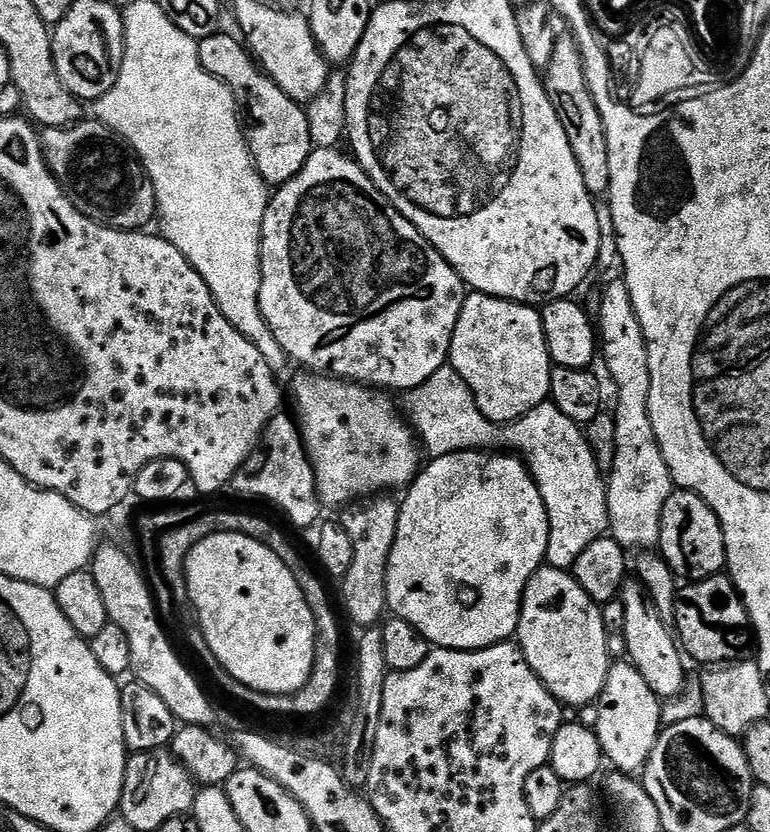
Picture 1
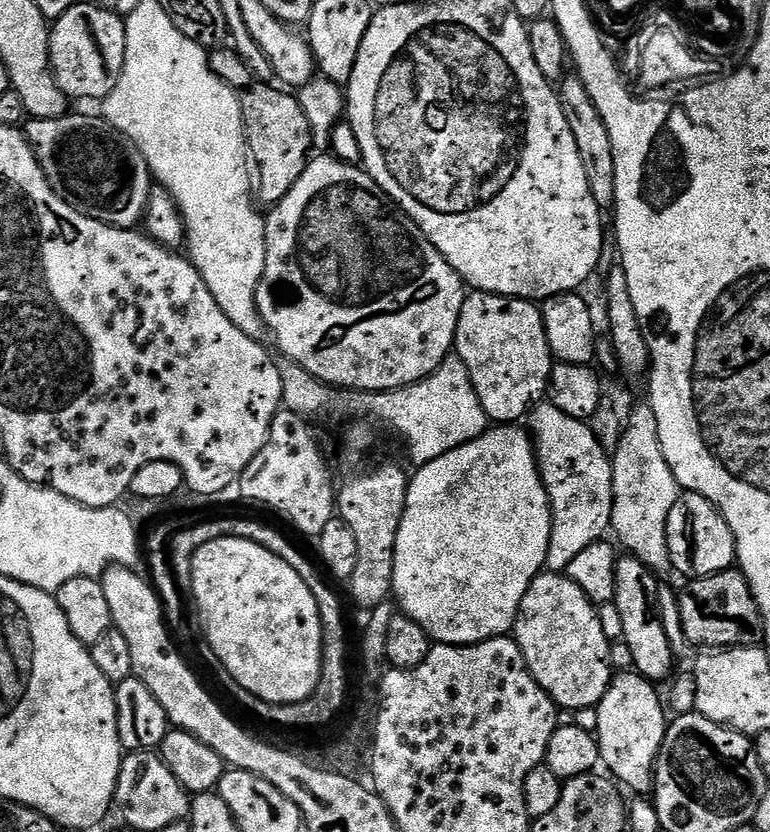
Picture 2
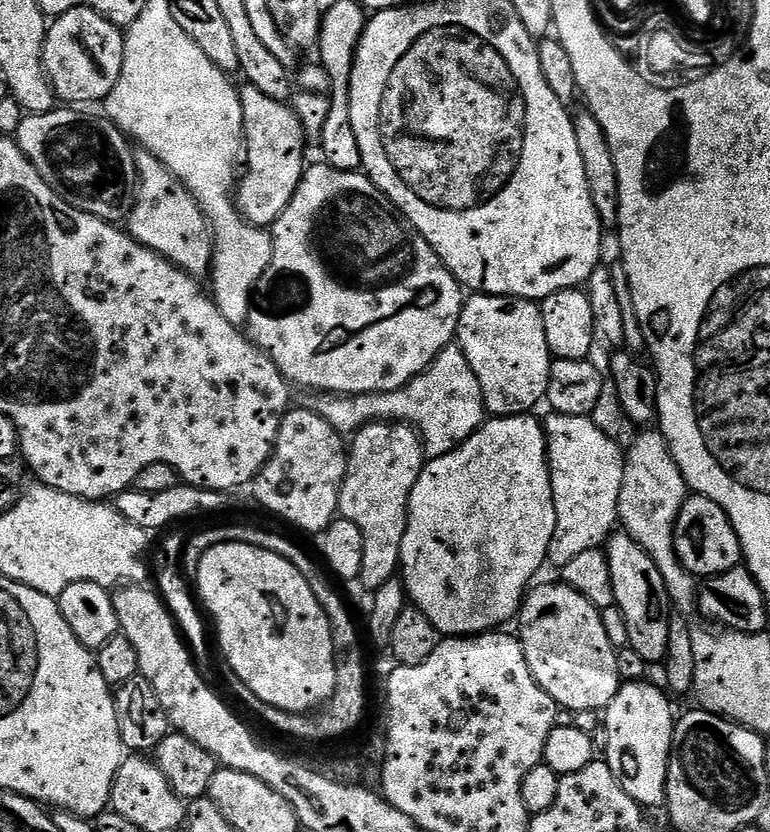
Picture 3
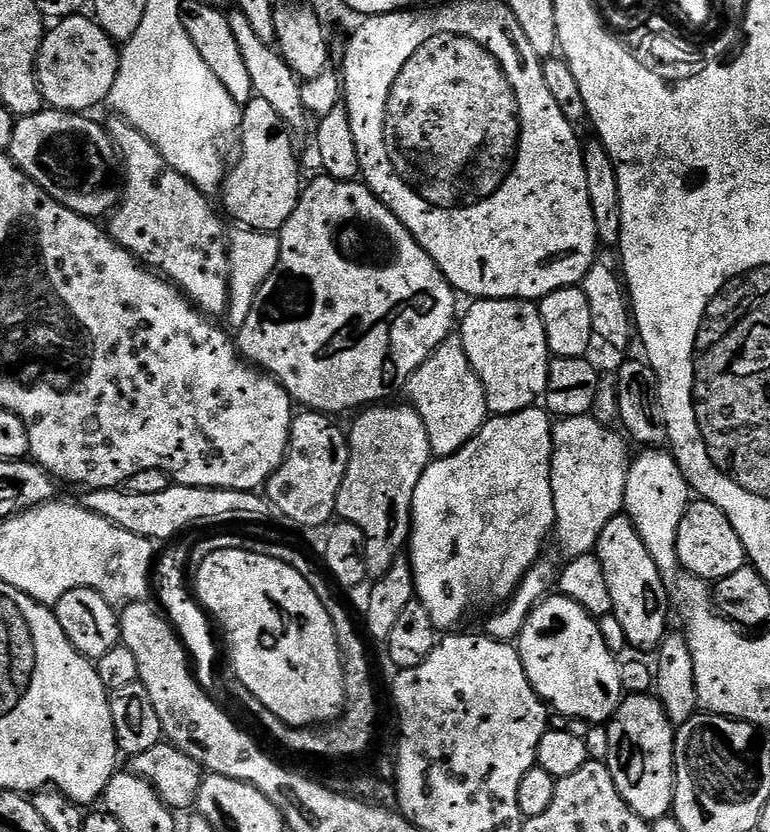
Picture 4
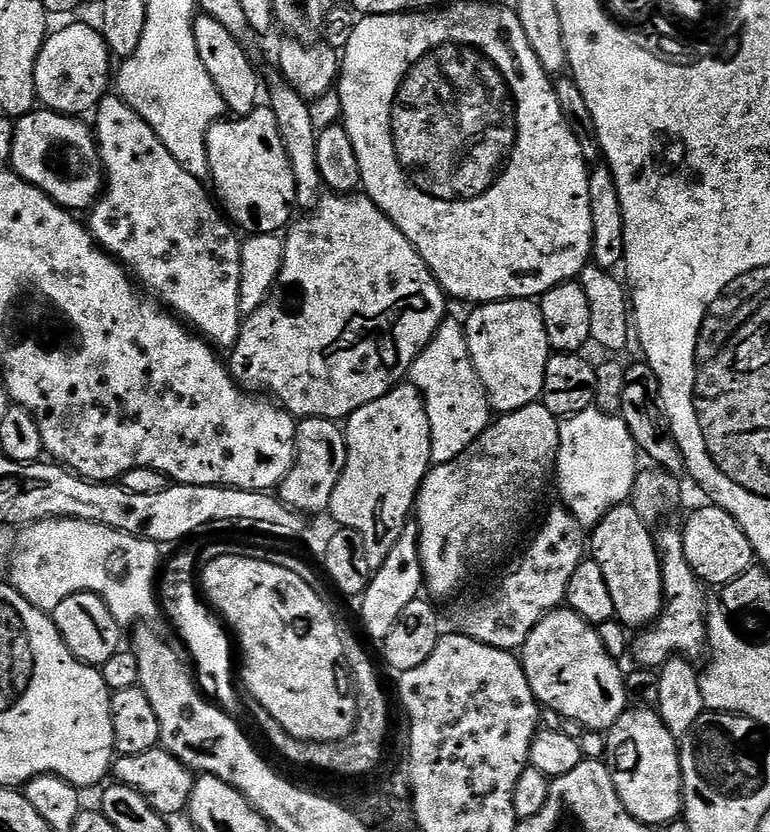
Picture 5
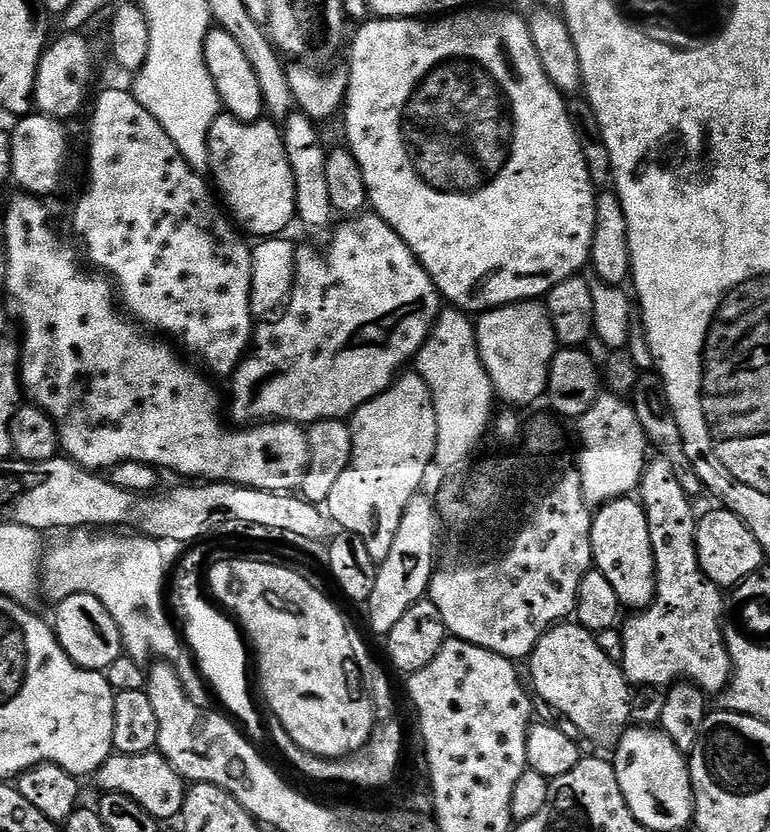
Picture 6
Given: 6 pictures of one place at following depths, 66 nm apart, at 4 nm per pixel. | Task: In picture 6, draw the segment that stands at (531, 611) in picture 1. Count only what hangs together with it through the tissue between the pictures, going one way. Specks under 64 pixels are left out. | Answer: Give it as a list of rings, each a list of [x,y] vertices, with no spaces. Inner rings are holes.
[[[561,622],[542,637],[534,646],[532,655],[526,661],[528,672],[532,675],[531,687],[536,687],[535,695],[545,700],[556,712],[561,712],[581,737],[593,740],[596,744],[615,746],[620,735],[631,721],[631,704],[633,689],[628,679],[624,677],[623,667],[600,649],[600,641],[593,633],[587,632],[581,624],[575,622]]]

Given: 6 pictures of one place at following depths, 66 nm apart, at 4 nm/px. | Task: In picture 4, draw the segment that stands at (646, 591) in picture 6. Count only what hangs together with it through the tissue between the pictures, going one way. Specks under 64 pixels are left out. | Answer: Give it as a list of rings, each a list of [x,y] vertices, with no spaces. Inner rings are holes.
[[[626,514],[610,518],[610,522],[606,522],[606,530],[602,530],[598,538],[594,555],[606,570],[606,582],[610,585],[611,615],[618,618],[629,645],[649,653],[659,649],[670,631],[670,601],[662,574],[658,574],[658,566],[654,566],[654,558],[650,558],[650,550],[646,550],[631,518]]]

